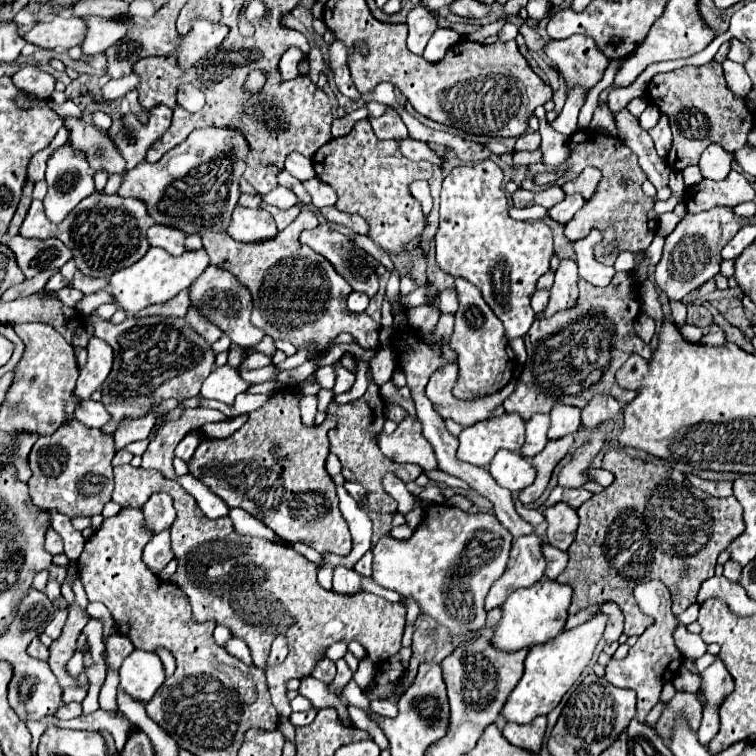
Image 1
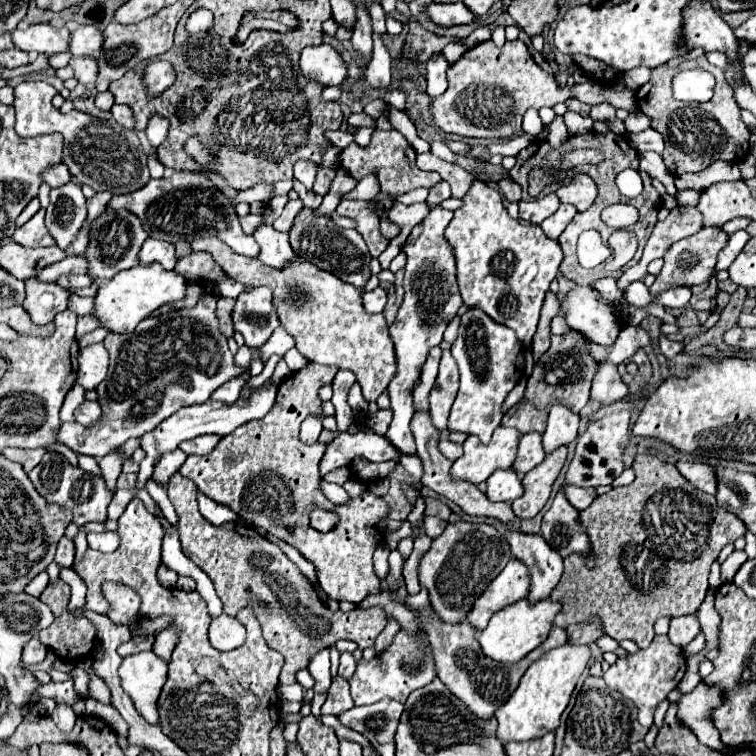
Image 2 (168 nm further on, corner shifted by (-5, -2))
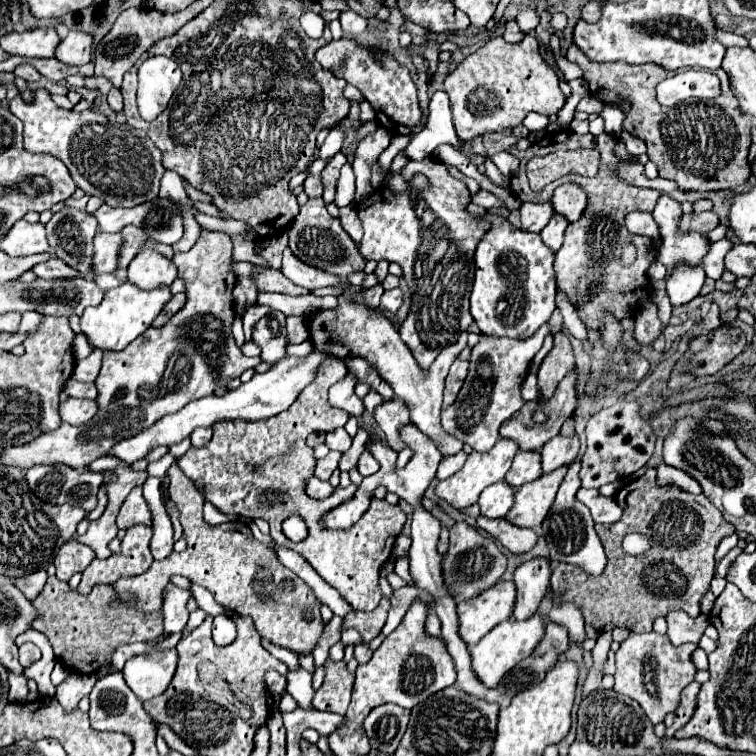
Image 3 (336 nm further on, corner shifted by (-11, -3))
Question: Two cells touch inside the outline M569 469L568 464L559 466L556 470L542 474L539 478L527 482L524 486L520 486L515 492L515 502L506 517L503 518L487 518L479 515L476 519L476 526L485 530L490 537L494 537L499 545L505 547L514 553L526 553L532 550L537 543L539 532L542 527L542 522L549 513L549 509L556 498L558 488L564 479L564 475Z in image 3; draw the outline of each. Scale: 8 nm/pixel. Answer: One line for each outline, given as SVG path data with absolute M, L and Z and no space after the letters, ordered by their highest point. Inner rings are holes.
M564 464L520 486L515 492L513 507L506 514L507 520L520 528L541 529L567 469L569 465Z
M479 515L476 526L494 537L499 545L514 553L526 553L537 543L539 532L536 529L520 528L506 517L487 518Z

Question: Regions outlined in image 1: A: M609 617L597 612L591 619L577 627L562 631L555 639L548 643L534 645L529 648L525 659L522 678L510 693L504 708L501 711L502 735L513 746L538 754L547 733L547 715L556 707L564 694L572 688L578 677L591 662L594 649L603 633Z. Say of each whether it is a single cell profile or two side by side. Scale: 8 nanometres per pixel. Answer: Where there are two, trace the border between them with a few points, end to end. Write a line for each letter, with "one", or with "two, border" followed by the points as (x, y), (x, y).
A: two, border (545, 716), (539, 714), (524, 724), (502, 721)

